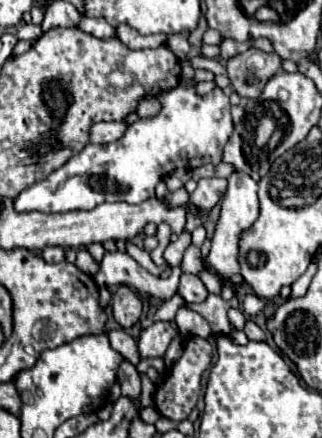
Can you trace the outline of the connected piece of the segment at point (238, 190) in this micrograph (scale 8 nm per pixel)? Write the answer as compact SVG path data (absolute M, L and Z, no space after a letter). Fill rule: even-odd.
M231 173L229 175L229 187L225 191L225 197L221 201L221 215L215 225L215 233L211 239L211 251L209 251L209 265L213 265L219 273L223 273L225 279L229 279L235 287L235 291L243 285L243 275L239 267L239 243L243 231L247 231L259 217L259 201L257 201L257 183L247 177L245 173Z

